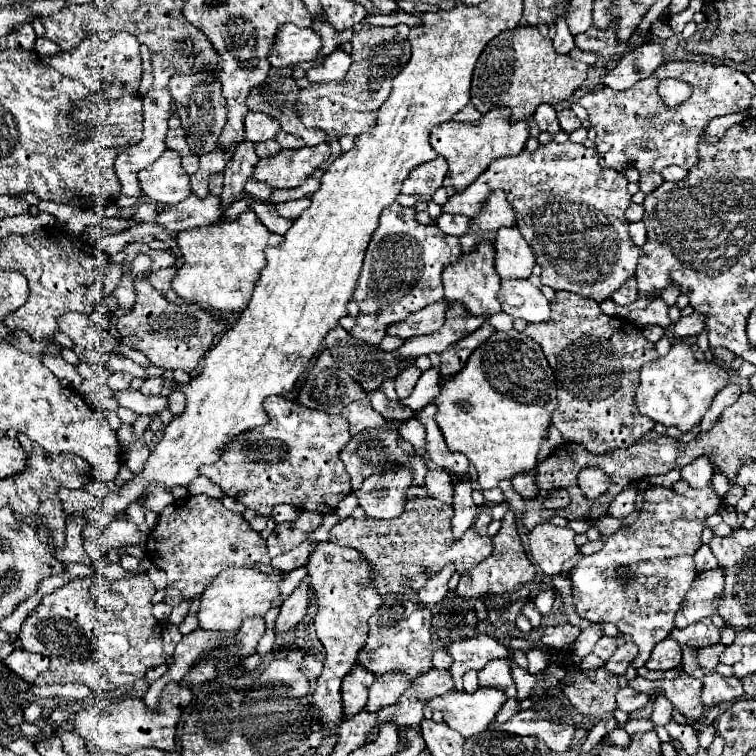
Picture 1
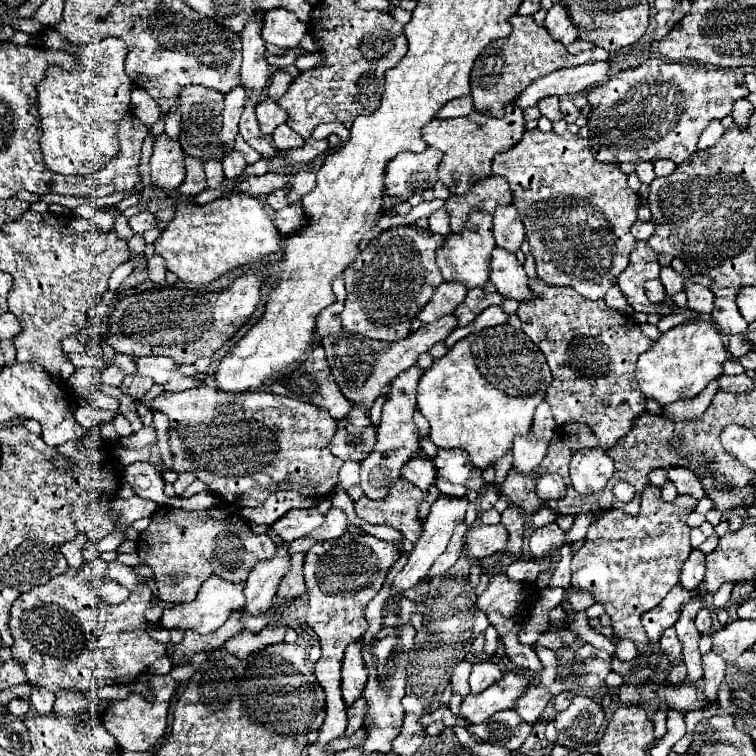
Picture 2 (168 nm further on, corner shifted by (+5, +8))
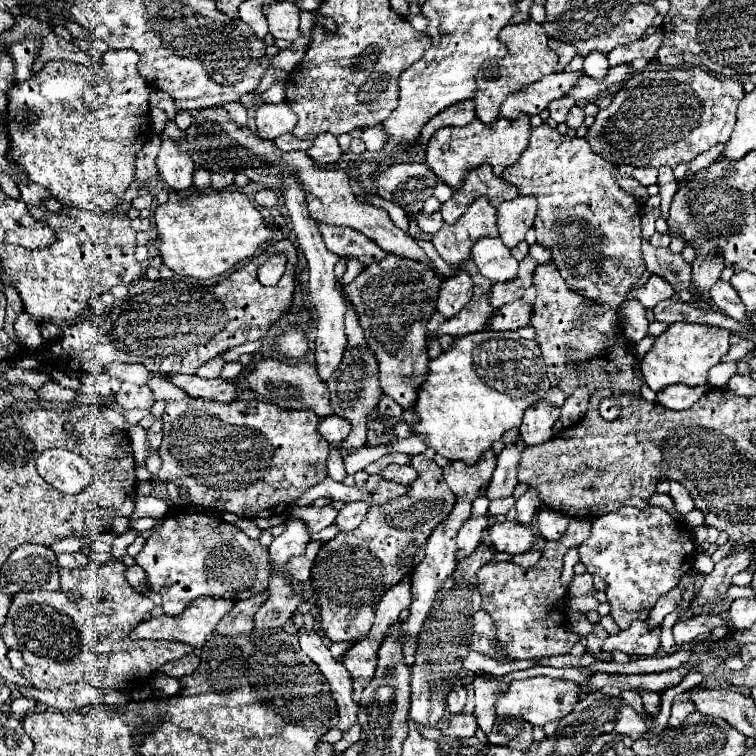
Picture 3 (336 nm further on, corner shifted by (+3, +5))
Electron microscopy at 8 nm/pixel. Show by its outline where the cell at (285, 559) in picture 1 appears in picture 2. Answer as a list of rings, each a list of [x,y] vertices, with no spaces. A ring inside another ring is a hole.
[[[331,507],[329,513],[325,515],[325,523],[319,529],[315,529],[309,537],[315,541],[329,541],[341,537],[345,533],[345,527],[347,527],[347,515],[341,509]]]

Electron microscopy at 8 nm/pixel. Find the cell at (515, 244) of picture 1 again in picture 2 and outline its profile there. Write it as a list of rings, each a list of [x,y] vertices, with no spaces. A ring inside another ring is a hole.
[[[501,205],[493,215],[493,237],[497,247],[507,249],[509,253],[517,253],[523,239],[523,223],[513,205]]]

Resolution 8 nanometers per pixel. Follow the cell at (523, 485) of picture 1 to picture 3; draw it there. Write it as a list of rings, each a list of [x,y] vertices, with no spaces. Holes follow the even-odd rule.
[[[549,388],[547,394],[531,404],[523,416],[521,438],[527,446],[539,446],[553,438],[553,424],[561,414],[561,406],[565,402],[565,394],[559,388]]]

